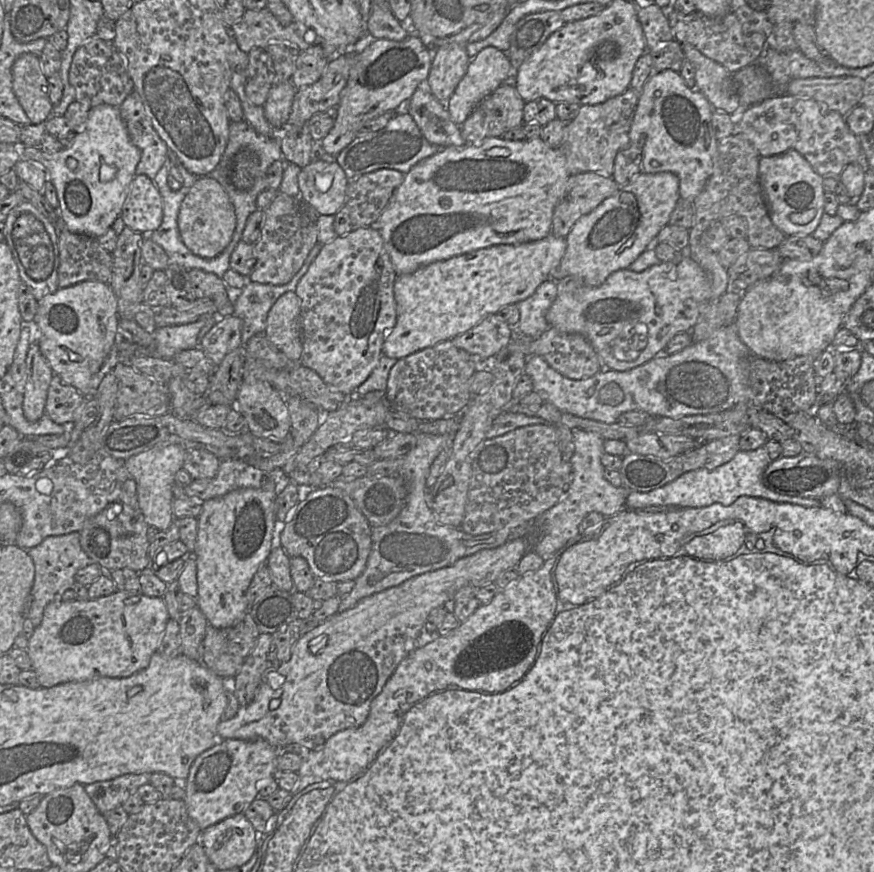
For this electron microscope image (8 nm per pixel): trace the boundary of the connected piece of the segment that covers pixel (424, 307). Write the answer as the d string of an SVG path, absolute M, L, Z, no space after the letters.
M551 233L541 240L521 244L497 244L433 262L411 274L397 275L393 288L396 323L385 337L382 354L398 360L439 342L451 340L477 325L486 316L528 298L542 282L551 277L565 253L566 246L565 237L557 237Z

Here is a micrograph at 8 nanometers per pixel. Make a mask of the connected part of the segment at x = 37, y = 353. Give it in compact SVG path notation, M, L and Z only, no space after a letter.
M34 340L26 357L26 385L23 402L25 418L30 422L39 420L45 413L48 388L53 371Z

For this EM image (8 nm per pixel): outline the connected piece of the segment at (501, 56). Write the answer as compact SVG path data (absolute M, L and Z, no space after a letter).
M493 46L483 48L469 62L467 71L460 80L454 93L447 102L442 102L447 108L451 120L461 126L474 108L488 95L495 91L512 70L511 62L507 54Z

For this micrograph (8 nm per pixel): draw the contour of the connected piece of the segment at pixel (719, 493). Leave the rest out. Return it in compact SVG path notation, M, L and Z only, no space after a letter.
M761 446L752 451L738 450L727 463L708 470L700 468L679 476L668 484L647 493L630 492L626 500L626 509L642 510L651 506L667 508L702 508L715 503L729 506L740 496L764 498L777 503L789 503L803 507L819 507L820 499L801 498L776 493L762 482L765 469L772 462L767 449Z

